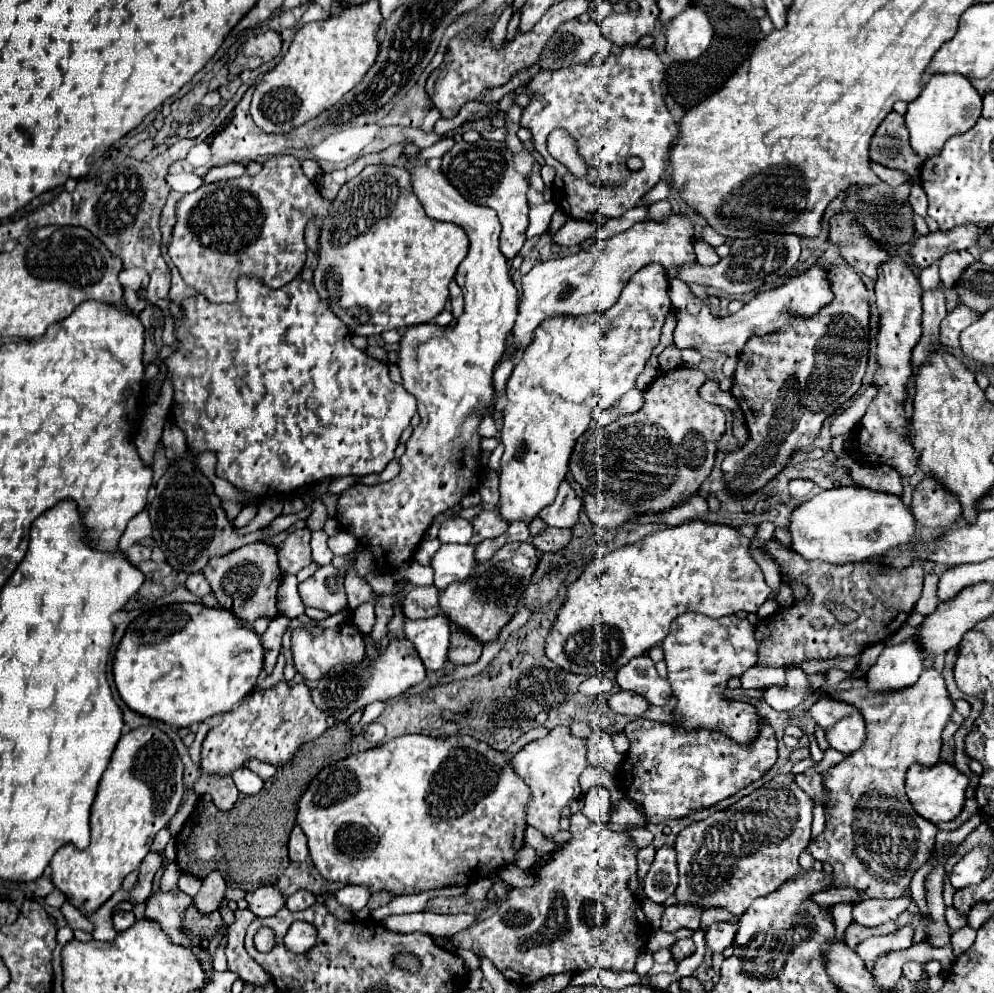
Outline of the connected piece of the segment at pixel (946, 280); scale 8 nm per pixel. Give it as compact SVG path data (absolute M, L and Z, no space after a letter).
M954 251L944 255L938 265L940 265L940 279L944 283L946 289L952 289L956 285L956 279L964 273L964 267L968 267L968 263L974 263L976 259L968 253L968 251Z

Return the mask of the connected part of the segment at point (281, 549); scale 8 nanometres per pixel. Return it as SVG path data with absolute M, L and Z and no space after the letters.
M298 527L284 541L278 543L278 559L284 575L296 575L300 569L312 563L310 553L310 531Z

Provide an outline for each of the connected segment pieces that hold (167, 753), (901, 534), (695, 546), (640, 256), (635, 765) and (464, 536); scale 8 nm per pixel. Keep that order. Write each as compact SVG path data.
M138 727L118 741L92 803L90 845L84 851L64 845L50 863L54 887L84 915L104 905L122 887L124 877L140 867L154 835L168 825L182 803L182 773L184 765L172 741L158 727Z
M848 485L822 491L800 503L788 523L790 547L804 559L826 563L862 563L880 557L882 553L914 541L914 515L906 509L900 497Z
M688 521L656 531L642 543L624 545L606 555L594 557L566 591L566 601L558 609L556 621L546 637L546 657L570 673L586 677L600 675L600 671L608 673L620 669L630 659L644 655L650 647L662 643L670 631L670 623L686 611L708 617L724 617L738 611L756 613L774 591L766 585L758 563L750 557L748 543L750 539L740 535L734 527Z
M670 213L664 223L636 223L634 227L614 235L612 239L598 241L588 251L534 265L530 273L522 277L522 299L518 303L518 317L512 327L512 343L508 345L508 353L524 351L534 337L538 323L548 317L580 317L606 311L618 301L626 281L650 261L660 263L662 267L680 267L684 263L692 263L696 259L692 241L694 233L690 219Z
M642 717L630 721L624 727L624 733L630 739L630 751L628 757L624 757L622 763L618 765L614 779L618 787L624 791L626 799L634 801L650 823L664 823L708 809L718 801L732 797L736 791L744 789L752 781L758 781L778 759L778 743L774 737L774 729L766 721L760 721L760 735L756 737L756 743L732 743L726 735L720 735L720 731L708 731L708 729L676 731L666 723L658 723Z
M446 519L440 525L440 533L438 539L442 543L468 543L472 537L472 525L466 519Z

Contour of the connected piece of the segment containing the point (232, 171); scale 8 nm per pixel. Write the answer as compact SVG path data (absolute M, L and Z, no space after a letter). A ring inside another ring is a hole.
M228 163L228 165L220 165L220 167L214 167L206 177L204 177L204 183L214 183L214 181L220 181L220 179L234 179L234 177L240 177L244 175L246 167L242 163Z

